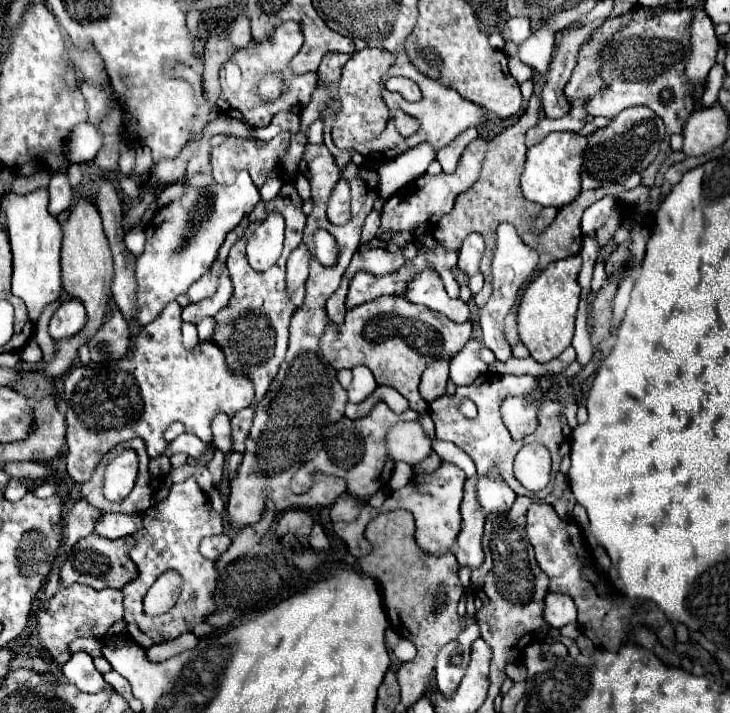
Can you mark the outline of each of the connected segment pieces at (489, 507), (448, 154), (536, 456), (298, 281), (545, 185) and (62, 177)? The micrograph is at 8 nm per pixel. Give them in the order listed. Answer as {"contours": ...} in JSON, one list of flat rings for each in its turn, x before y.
{"contours":[[[483,476,477,484,477,496,479,504,483,506,485,514,509,510,515,502,513,490,503,482,501,476]],[[469,128,465,132,461,132,449,146,441,148,437,152,437,162,443,166,443,172,453,172,457,168,457,162,459,162,459,156,461,152,465,150,465,146,475,140,479,134,477,134,477,128]],[[542,444,525,445,515,456,515,478,527,490,543,490,551,478,552,460,549,450]],[[303,242,291,252,291,256,287,260,287,292,295,306,301,306,303,296,305,296,309,260,311,260,311,254]],[[553,132,527,150,527,162,521,176,523,196,541,206,561,208,573,202,581,192,581,166,587,138,577,132]],[[56,173,54,174,48,186,49,191,49,214,51,216,57,216,59,212,67,210,73,202,73,192,70,186,69,180,65,174]]]}

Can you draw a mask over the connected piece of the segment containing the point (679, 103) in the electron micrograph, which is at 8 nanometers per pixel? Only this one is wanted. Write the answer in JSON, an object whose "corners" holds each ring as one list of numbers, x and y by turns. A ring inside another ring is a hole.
{"corners":[[637,6,635,10,631,10,629,14,625,14,627,26,617,32,617,36,603,48,601,54,601,76,607,80,607,88,603,88,599,94,593,96,593,100,587,102,587,112,591,116,605,116,605,118,615,118,621,110,631,108,631,106,647,106,651,108,667,126,667,134,681,134,685,120,689,118,689,114,695,110,695,104,699,100,699,94,695,92,695,86,689,84,689,78,685,76,685,62,689,60,689,26,693,22,693,12,691,8,687,10,667,10,661,16,655,18,647,18,649,8],[663,88,671,88,675,94,675,100,667,106,663,106,659,102,659,94]]}

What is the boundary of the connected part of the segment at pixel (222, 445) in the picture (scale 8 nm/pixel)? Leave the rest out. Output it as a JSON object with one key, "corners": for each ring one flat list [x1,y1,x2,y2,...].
{"corners":[[217,414,213,420,213,444,225,454,231,450,231,424,227,414]]}

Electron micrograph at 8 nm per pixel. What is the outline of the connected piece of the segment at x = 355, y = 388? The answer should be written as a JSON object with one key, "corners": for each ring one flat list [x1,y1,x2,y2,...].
{"corners":[[365,366,353,368,353,382,351,382,349,390,347,390,349,392,349,402,361,404,375,388,377,388,377,382,375,382,373,374]]}

